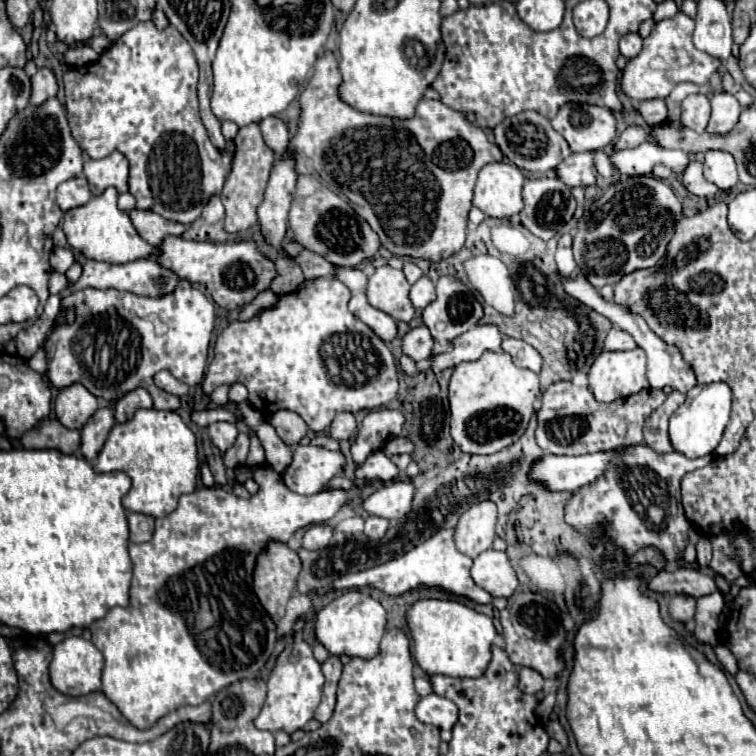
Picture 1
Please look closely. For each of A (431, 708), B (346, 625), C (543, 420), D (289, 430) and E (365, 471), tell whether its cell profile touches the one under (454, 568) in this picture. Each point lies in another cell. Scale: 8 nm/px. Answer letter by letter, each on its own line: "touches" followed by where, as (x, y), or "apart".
A: apart
B: touches (350, 589)
C: apart
D: apart
E: apart

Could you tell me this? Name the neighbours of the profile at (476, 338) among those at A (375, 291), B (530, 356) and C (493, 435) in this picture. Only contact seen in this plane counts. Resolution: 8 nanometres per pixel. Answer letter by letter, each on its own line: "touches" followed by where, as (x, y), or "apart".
A: apart
B: touches (501, 344)
C: touches (478, 358)

